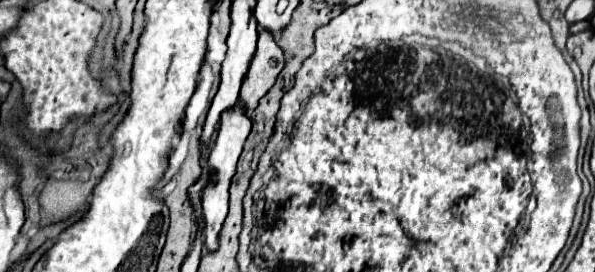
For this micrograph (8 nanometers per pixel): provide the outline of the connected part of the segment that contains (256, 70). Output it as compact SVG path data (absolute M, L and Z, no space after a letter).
M261 31L257 43L257 55L253 57L249 75L245 77L245 83L241 85L239 91L239 103L247 115L255 111L259 99L273 87L283 65L285 59L281 47L275 43L273 35L265 35L265 31Z

